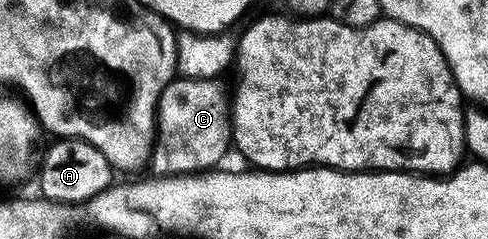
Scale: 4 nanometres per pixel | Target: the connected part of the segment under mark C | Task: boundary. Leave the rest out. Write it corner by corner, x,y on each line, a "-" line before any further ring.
174,78
163,90
161,101
157,104
157,130
153,145
153,159
151,168
157,176
184,176
186,174
200,174
216,169
217,164
233,144
233,117
231,115
231,96
225,93
225,88
217,78
200,81
199,86
181,88
182,81

